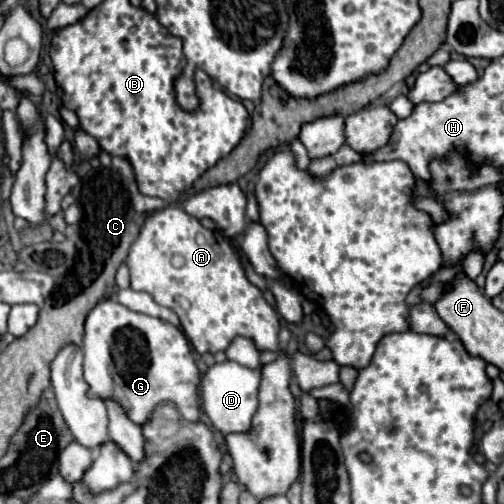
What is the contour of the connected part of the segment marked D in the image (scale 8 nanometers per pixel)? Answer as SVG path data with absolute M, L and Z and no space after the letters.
M224 360L220 364L210 366L208 372L202 376L200 384L202 408L212 420L214 428L220 430L222 434L248 432L252 416L258 408L258 388L260 388L260 370L250 370L232 360Z

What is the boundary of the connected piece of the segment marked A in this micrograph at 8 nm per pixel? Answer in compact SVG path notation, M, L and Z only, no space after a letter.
M168 204L144 220L126 264L130 268L130 288L144 290L158 304L172 308L198 354L226 350L240 336L240 324L248 324L242 336L250 338L260 352L278 350L280 318L264 300L262 290L248 282L230 240L218 230L204 228L180 206Z

